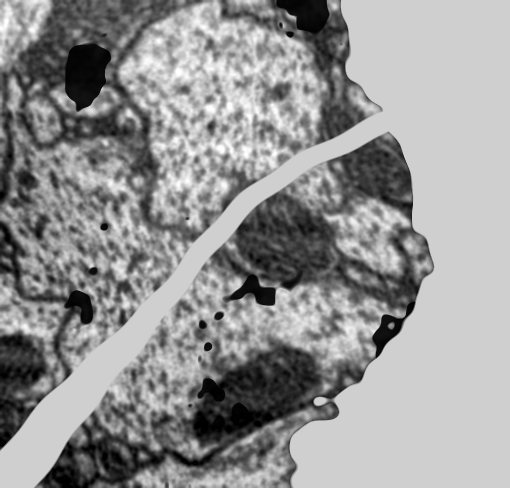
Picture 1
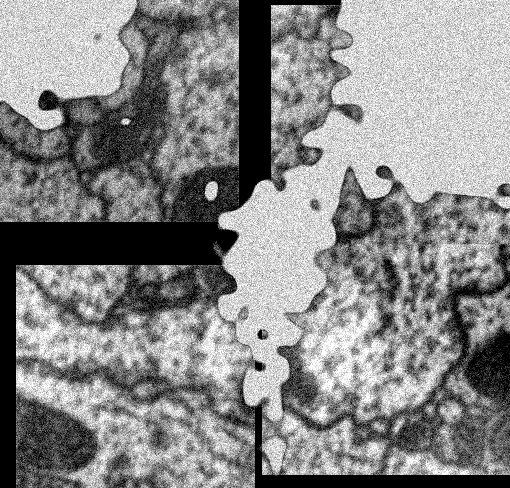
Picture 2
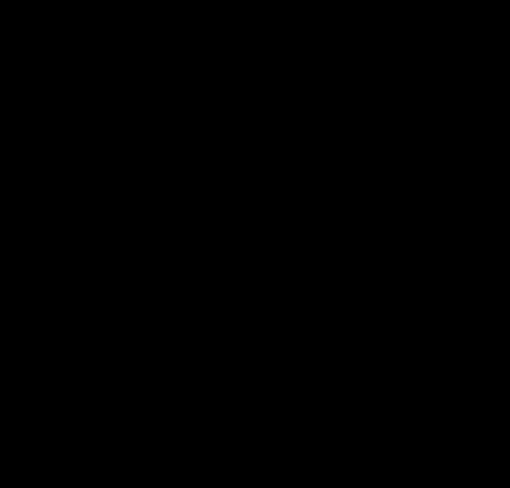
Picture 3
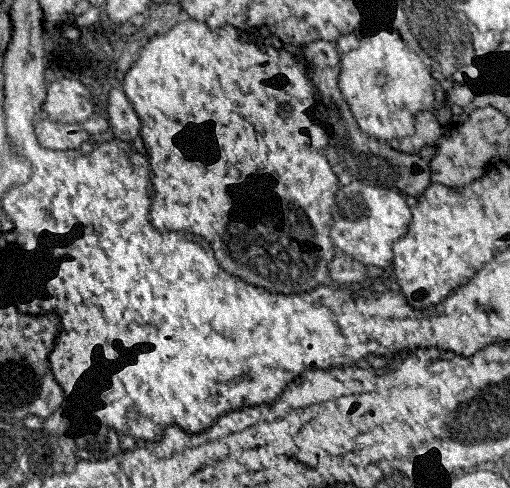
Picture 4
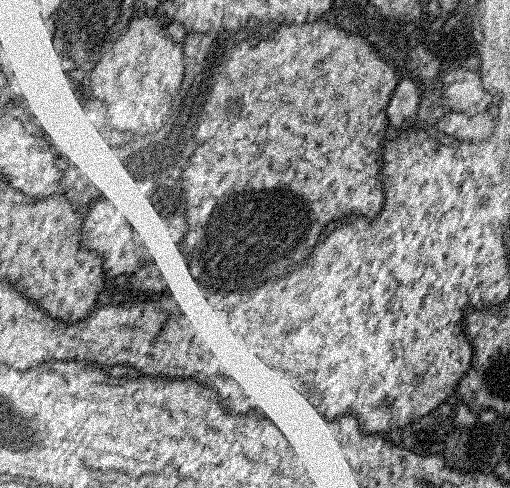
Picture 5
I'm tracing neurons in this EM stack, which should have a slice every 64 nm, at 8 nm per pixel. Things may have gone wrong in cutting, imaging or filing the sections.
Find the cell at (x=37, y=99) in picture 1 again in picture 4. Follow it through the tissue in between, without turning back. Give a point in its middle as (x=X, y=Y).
(x=52, y=135)

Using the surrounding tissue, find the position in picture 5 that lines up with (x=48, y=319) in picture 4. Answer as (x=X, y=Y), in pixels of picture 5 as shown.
(x=475, y=310)

